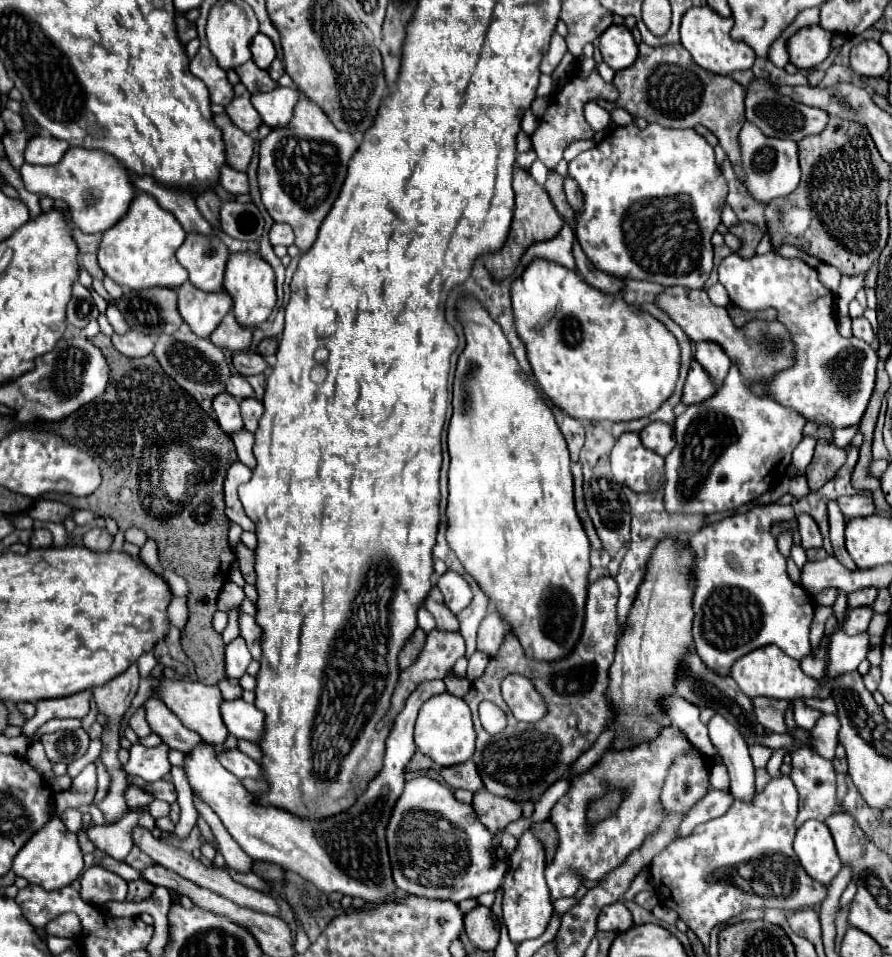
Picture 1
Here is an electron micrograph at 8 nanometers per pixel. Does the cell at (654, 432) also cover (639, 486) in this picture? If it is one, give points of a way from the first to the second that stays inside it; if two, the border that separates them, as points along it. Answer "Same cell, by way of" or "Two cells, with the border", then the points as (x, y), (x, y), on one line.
Two cells, with the border (639, 432), (643, 445), (647, 447), (647, 449), (651, 449), (651, 451), (655, 451), (655, 453), (662, 455), (664, 458)

